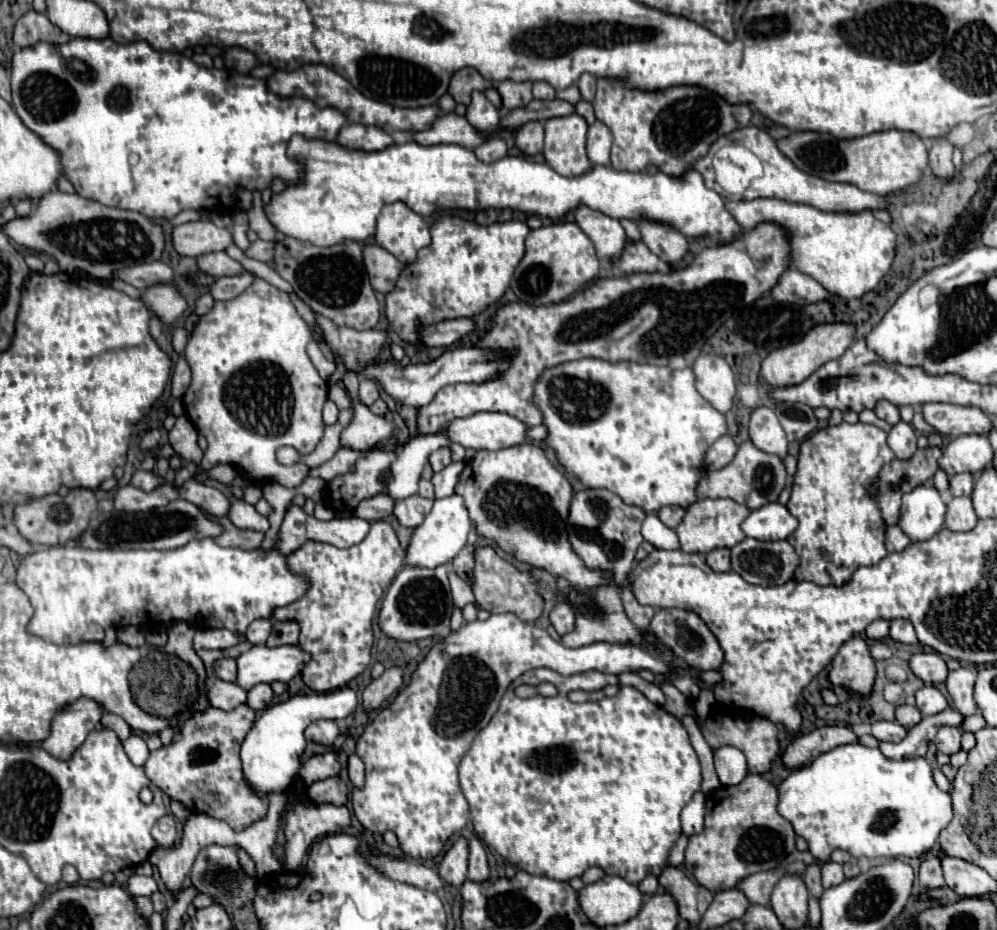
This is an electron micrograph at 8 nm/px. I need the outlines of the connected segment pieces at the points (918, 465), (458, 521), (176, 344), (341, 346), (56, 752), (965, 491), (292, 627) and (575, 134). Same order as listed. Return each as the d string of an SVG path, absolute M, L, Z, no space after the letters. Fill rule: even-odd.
M924 448L916 450L912 458L898 460L894 458L890 464L882 466L882 472L878 474L878 488L870 492L870 496L878 502L878 508L882 512L882 520L886 526L896 526L900 522L900 510L902 510L902 496L910 490L914 490L920 484L926 484L932 480L934 472L940 468L938 458L942 456L940 448Z
M458 494L434 500L434 506L430 514L426 514L424 522L414 528L410 544L406 548L404 564L406 566L416 566L416 568L438 568L442 564L452 564L456 554L466 546L466 536L472 530L468 512L464 508L464 502Z
M180 326L174 328L174 330L172 330L172 348L174 348L178 354L182 354L186 342L188 342L188 332L186 332L184 328L180 328Z
M318 316L316 318L318 326L324 330L326 340L330 342L330 348L334 348L334 352L338 354L338 370L329 378L329 385L335 384L342 378L342 372L346 368L358 372L364 364L372 362L388 332L386 330L354 330L354 328L346 328L346 326L336 326L332 320Z
M80 698L54 718L52 732L40 746L58 760L70 760L84 744L86 736L96 728L102 714L104 712L96 702Z
M962 472L950 478L950 492L954 496L970 496L974 488L974 478L970 472Z
M272 620L272 632L266 640L266 646L282 646L282 644L298 644L300 636L300 626L296 620Z
M578 114L550 118L544 124L544 158L562 176L580 176L592 168L586 156L588 124Z

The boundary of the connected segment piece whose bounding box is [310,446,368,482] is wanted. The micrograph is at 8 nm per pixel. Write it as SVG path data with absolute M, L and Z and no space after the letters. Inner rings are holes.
M340 446L340 450L332 456L332 460L324 462L322 466L318 468L312 468L310 470L310 476L318 476L322 478L324 482L330 482L334 480L336 476L340 474L346 474L346 472L354 472L354 464L358 458L366 456L368 450L352 450L352 448L346 448L346 446Z

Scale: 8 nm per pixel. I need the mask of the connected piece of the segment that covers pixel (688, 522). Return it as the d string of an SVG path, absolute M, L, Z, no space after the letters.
M704 498L694 502L688 510L686 516L682 518L682 524L678 524L676 534L680 540L680 550L690 552L690 554L708 554L716 548L732 548L744 538L744 532L740 530L740 524L746 520L750 510L742 504L736 504L730 498Z

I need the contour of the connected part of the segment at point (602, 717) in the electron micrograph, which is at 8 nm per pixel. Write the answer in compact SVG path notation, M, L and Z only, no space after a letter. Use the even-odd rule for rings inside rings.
M536 668L536 670L528 670L524 672L520 678L516 678L502 702L498 712L494 714L494 718L490 720L490 724L474 738L472 748L468 750L468 754L462 758L460 766L458 766L458 774L460 774L460 788L470 804L470 812L472 812L472 824L474 824L474 832L476 836L490 846L492 850L496 850L500 856L504 856L508 862L512 862L514 866L518 866L520 870L532 874L532 876L546 876L550 880L558 880L558 882L568 882L576 876L582 876L588 868L598 866L608 874L616 874L622 876L624 880L638 884L642 882L648 874L658 876L666 866L668 866L668 854L670 848L674 846L674 842L678 840L678 836L682 834L680 830L680 810L692 800L692 796L696 792L700 792L700 784L702 784L702 774L700 774L700 762L698 756L690 744L688 732L684 730L682 722L672 716L670 712L666 712L662 706L650 702L642 692L638 692L632 686L622 686L618 676L614 674L602 674L602 672L584 672L584 674L576 674L576 676L562 676L550 668ZM542 682L550 682L558 688L558 694L552 698L546 696L530 696L530 698L518 698L514 694L516 686L520 684L530 684L530 686L538 686ZM576 690L584 690L590 694L588 702L572 702L570 700L570 692Z

